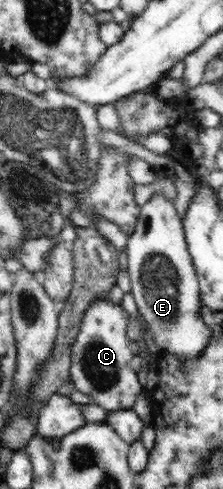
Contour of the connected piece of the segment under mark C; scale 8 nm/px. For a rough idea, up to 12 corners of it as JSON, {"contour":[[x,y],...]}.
{"contour":[[97,298],[72,342],[76,389],[107,410],[142,394],[123,306]]}

